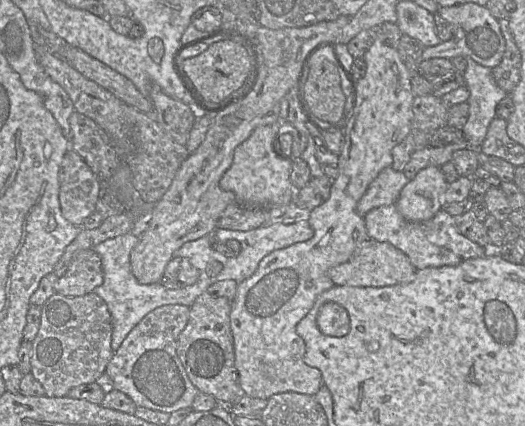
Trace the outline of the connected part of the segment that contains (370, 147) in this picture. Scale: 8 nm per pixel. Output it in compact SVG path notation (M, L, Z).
M378 32L363 60L366 72L356 82L355 106L341 125L344 144L338 155L338 176L332 181L329 198L315 207L308 218L314 230L313 237L266 255L254 274L238 283L236 296L231 302L230 325L234 339L235 367L239 384L248 397L268 400L274 394L285 392L315 395L323 385L321 371L304 361L306 345L297 334L296 326L310 311L317 297L335 285L328 276L328 270L347 262L356 248L369 238L364 218L356 211L357 203L378 174L392 165L392 149L410 134L414 95L409 70L397 49L384 44Z

